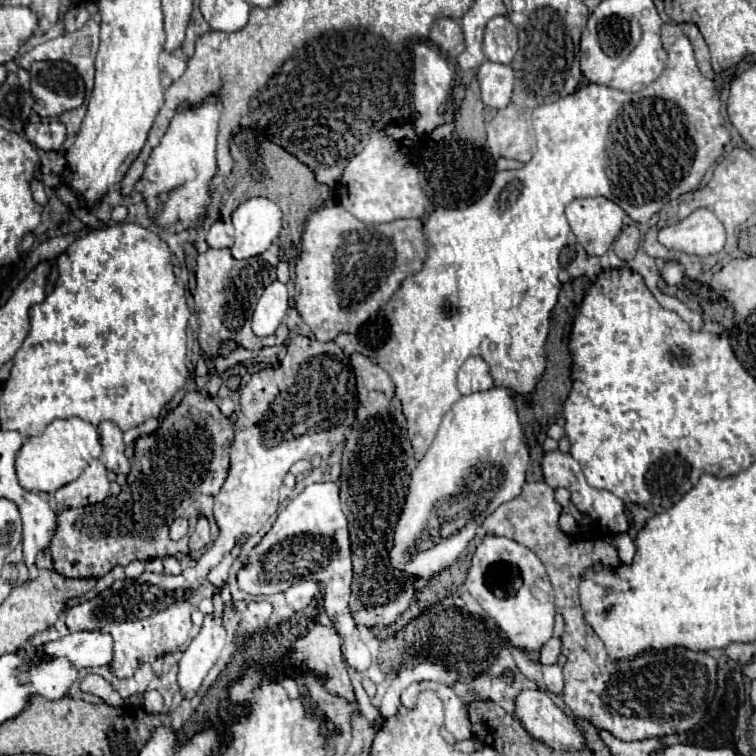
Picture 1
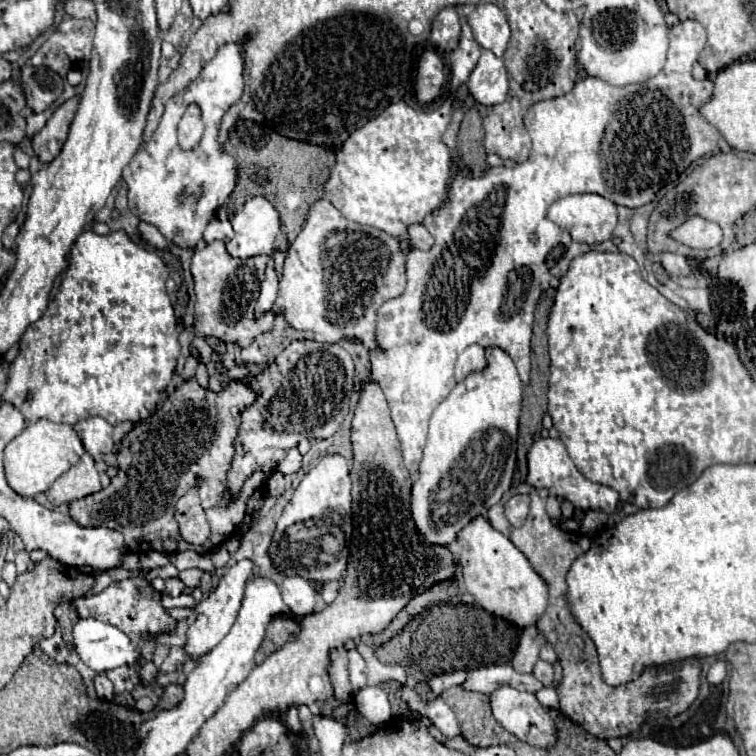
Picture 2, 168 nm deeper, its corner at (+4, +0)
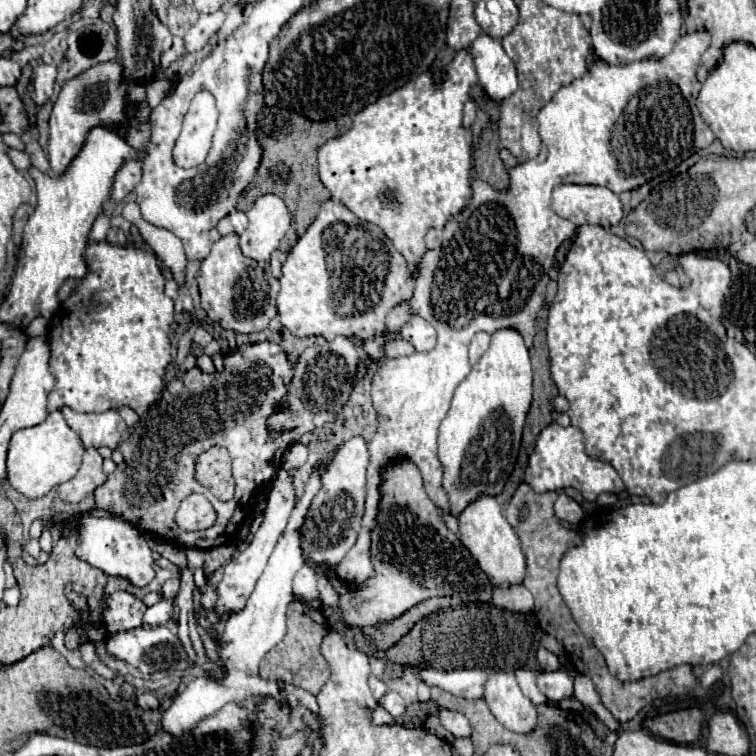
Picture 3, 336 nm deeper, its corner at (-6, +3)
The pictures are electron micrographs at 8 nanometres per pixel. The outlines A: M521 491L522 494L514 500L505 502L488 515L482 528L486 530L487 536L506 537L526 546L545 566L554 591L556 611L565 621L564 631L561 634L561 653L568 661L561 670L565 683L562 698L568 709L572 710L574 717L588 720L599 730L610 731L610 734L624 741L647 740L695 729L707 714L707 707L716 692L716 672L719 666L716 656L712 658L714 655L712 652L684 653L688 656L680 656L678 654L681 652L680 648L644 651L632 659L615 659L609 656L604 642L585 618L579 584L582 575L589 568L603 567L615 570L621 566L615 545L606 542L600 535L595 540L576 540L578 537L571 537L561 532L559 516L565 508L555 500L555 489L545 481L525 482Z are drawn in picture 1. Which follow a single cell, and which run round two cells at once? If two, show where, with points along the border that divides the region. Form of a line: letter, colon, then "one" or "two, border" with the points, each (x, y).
A: one

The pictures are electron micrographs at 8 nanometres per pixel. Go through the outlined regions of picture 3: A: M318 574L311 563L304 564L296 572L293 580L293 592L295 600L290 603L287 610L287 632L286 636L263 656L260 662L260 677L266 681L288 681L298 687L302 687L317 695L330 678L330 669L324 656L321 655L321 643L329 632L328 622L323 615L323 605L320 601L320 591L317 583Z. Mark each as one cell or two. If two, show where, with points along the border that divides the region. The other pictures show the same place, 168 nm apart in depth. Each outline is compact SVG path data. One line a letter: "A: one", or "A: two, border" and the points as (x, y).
A: two, border (295, 600), (300, 600), (314, 608), (321, 609)

